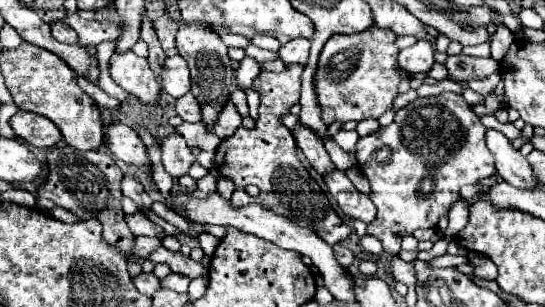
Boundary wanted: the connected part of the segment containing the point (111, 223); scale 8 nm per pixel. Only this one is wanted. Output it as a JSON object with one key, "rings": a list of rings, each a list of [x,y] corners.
{"rings":[[[63,143],[59,147],[49,149],[47,169],[49,169],[49,175],[45,177],[45,185],[41,185],[37,189],[39,197],[51,199],[55,205],[71,211],[77,217],[99,219],[103,225],[101,237],[103,237],[103,241],[107,241],[107,245],[113,245],[115,249],[119,249],[127,261],[139,263],[145,273],[153,271],[153,263],[149,259],[141,259],[141,257],[131,255],[135,237],[129,231],[129,227],[125,225],[125,213],[121,209],[123,173],[109,153],[105,153],[105,151],[77,151],[71,145]]]}

